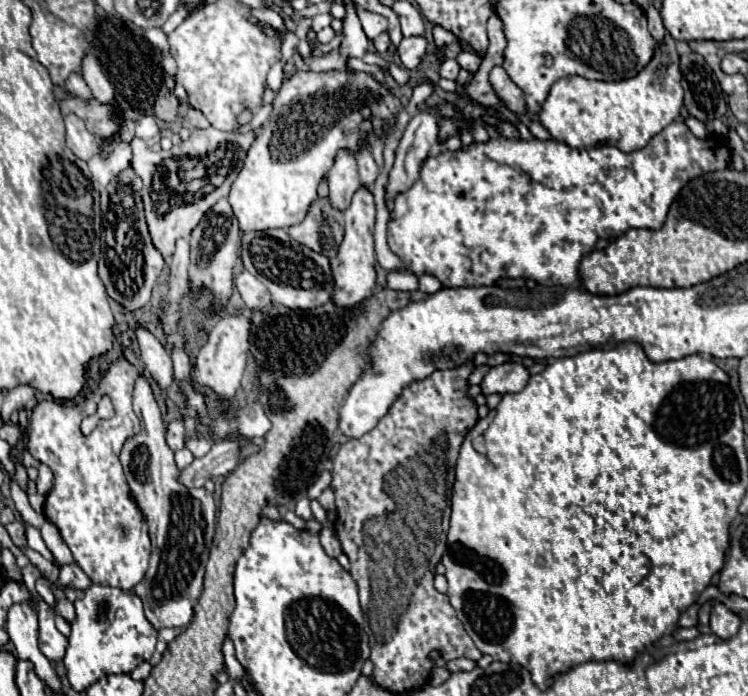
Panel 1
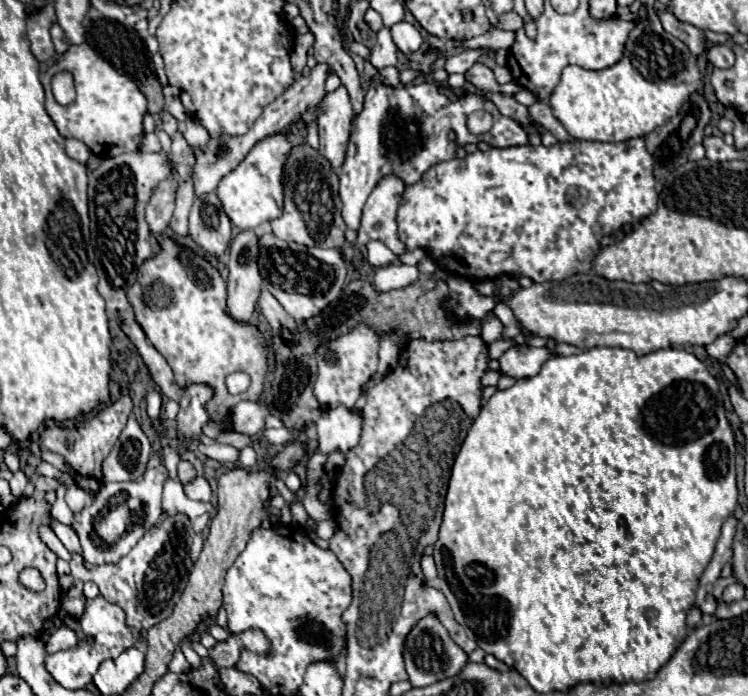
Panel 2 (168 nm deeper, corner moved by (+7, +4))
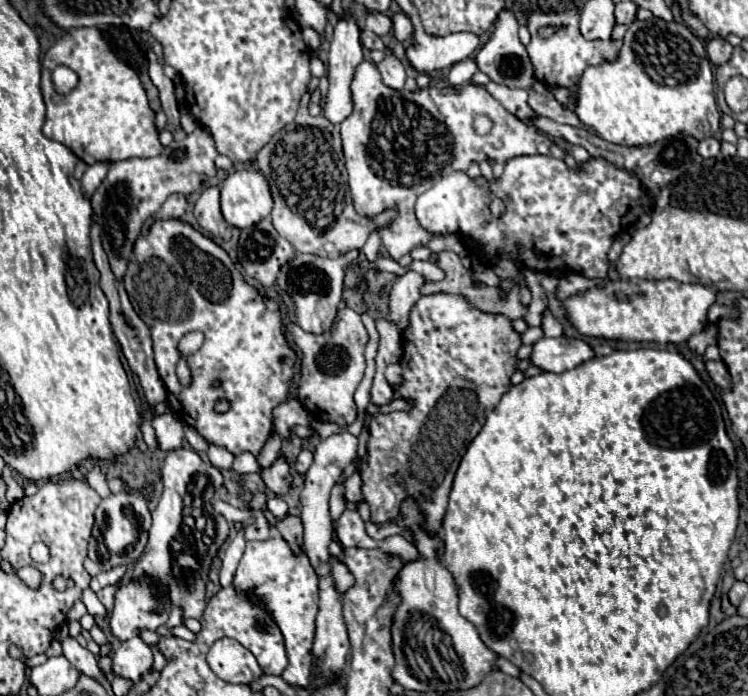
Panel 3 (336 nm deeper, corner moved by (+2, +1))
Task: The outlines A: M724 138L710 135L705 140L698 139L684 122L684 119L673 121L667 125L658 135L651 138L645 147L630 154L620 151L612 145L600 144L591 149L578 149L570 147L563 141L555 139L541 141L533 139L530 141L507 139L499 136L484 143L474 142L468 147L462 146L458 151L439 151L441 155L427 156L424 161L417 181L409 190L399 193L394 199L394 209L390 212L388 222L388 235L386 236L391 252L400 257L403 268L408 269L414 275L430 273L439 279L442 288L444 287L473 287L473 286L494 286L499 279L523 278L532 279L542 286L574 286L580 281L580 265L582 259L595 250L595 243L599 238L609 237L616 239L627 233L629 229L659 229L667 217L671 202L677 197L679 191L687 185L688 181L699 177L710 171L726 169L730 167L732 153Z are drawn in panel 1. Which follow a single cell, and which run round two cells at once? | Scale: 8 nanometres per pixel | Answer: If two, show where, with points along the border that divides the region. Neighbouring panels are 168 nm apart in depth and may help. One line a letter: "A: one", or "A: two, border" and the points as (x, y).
A: one

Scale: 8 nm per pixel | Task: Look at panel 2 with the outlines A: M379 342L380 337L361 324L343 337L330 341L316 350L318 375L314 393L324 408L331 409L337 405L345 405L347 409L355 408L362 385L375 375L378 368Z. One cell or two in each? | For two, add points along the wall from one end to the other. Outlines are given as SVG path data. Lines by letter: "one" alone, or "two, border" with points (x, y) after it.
A: one

